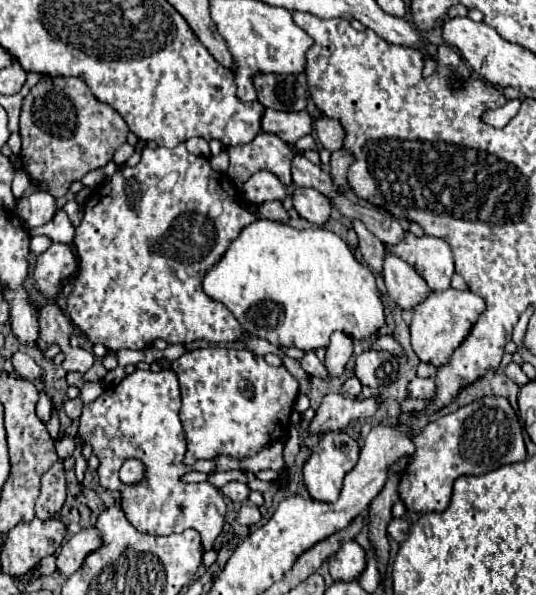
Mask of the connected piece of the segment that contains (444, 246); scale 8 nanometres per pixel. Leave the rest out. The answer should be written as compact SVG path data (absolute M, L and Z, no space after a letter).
M405 232L403 240L395 246L385 246L387 252L399 256L401 260L405 260L409 266L415 268L415 272L425 278L425 282L433 288L433 290L447 290L451 286L451 276L453 276L453 252L449 248L449 244L443 238L435 238L435 236L415 236L413 232Z

